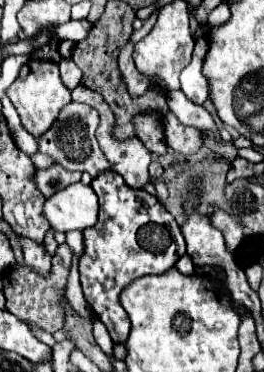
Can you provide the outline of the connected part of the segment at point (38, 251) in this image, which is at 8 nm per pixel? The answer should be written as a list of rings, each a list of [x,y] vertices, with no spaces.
[[[21,237],[21,247],[23,247],[23,255],[25,255],[25,265],[29,265],[31,269],[35,269],[41,275],[47,275],[51,269],[51,255],[45,249],[45,245],[35,243],[33,239]]]

